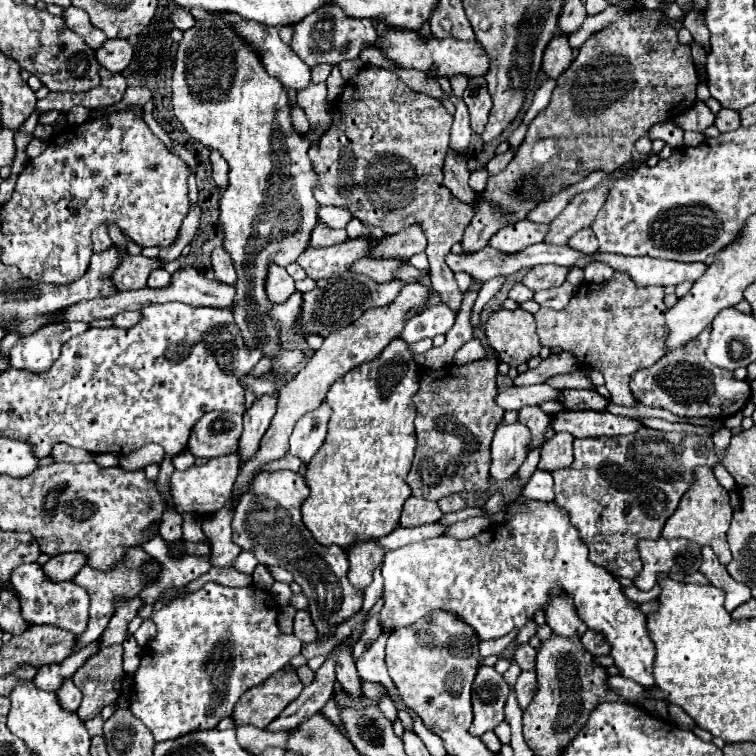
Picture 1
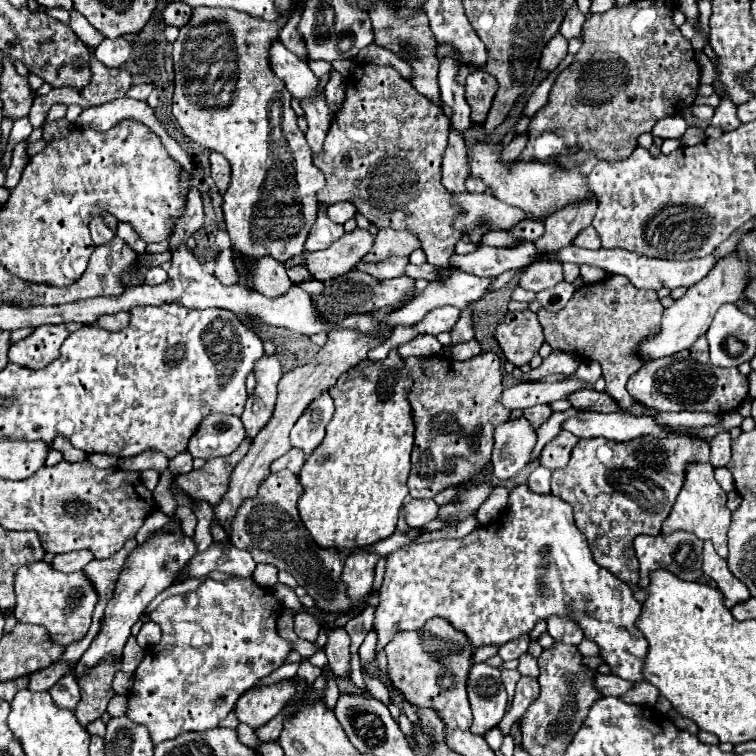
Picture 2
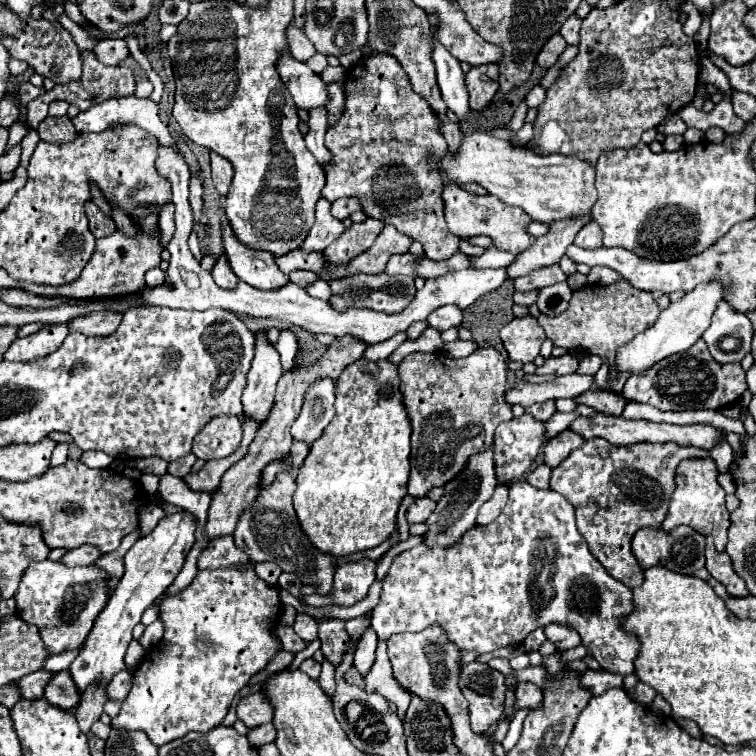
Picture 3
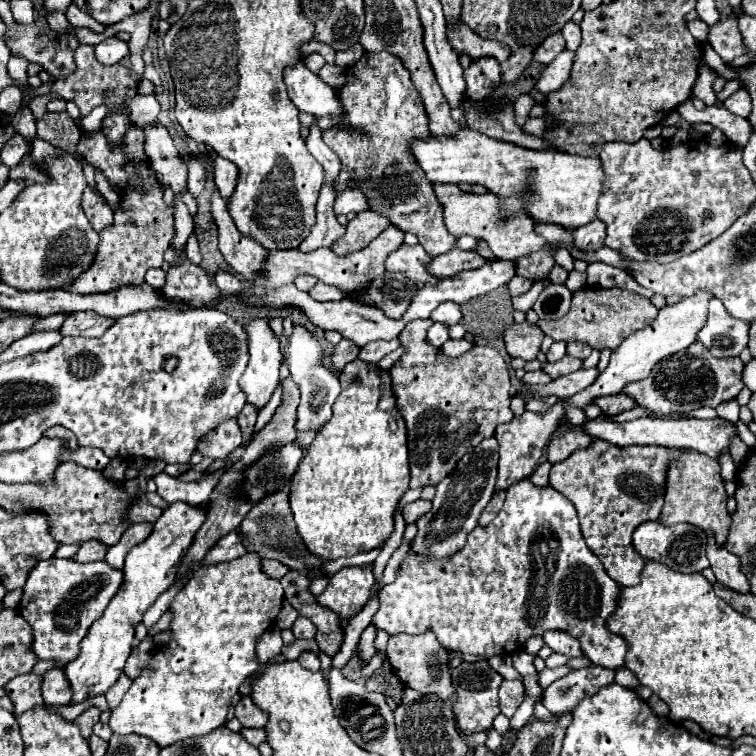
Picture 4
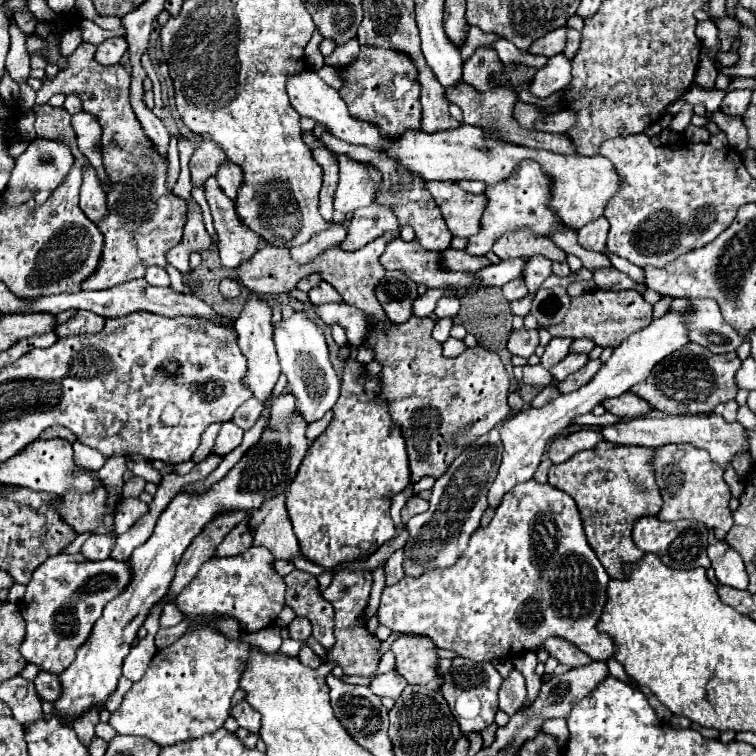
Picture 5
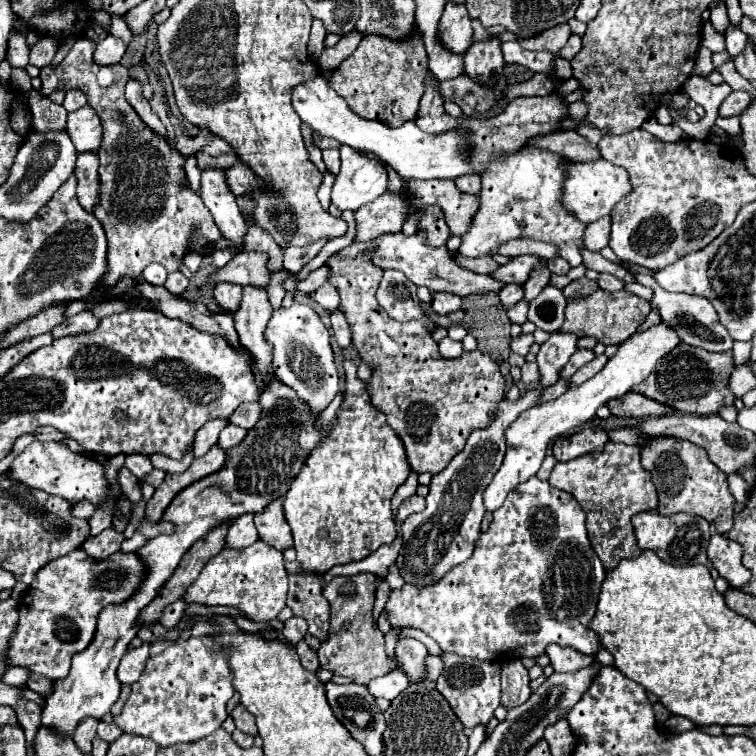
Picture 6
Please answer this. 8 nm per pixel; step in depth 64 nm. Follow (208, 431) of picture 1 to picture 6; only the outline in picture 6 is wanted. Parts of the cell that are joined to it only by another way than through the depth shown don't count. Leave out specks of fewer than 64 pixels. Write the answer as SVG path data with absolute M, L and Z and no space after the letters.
M228 424L222 432L220 432L220 438L218 438L218 446L222 450L228 450L236 444L240 444L240 440L244 440L246 436L246 430L240 428L240 426L234 426L234 424Z

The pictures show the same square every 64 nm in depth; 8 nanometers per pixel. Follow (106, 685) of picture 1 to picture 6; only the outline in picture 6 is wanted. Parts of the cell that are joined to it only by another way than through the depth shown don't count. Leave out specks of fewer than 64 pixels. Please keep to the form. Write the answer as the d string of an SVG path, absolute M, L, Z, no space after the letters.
M82 720L74 732L74 742L78 744L78 748L84 752L84 754L90 754L90 748L92 748L92 738L96 736L96 726L98 726L98 720Z

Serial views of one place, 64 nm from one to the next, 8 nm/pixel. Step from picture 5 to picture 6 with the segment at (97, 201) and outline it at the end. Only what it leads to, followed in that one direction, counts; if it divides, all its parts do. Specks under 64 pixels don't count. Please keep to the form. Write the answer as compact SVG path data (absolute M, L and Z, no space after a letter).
M78 154L76 162L78 176L78 200L80 206L88 212L96 206L96 196L100 196L100 178L98 178L98 156L94 154Z

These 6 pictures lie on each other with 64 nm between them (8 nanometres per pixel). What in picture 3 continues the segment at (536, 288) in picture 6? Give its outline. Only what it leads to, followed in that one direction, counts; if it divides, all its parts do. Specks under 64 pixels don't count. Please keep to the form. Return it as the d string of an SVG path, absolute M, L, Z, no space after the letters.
M588 216L588 220L556 220L556 224L550 224L548 234L536 238L536 244L532 244L528 252L522 252L518 260L506 270L508 280L526 276L536 268L558 264L564 256L564 250L574 242L580 228L590 220L592 218Z

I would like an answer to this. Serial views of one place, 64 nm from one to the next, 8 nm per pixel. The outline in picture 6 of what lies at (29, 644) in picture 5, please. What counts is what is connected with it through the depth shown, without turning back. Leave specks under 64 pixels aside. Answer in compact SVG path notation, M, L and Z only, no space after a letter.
M82 548L68 552L66 556L60 556L56 560L50 560L40 572L36 574L36 580L28 586L26 594L18 602L20 612L20 624L16 628L16 634L10 640L8 648L8 660L12 666L28 668L34 674L42 674L50 680L60 680L68 676L70 660L76 652L82 652L96 632L96 618L106 604L120 604L128 600L136 588L140 586L144 578L144 564L136 554L122 554L116 552L108 556L106 560L94 560L90 558Z

